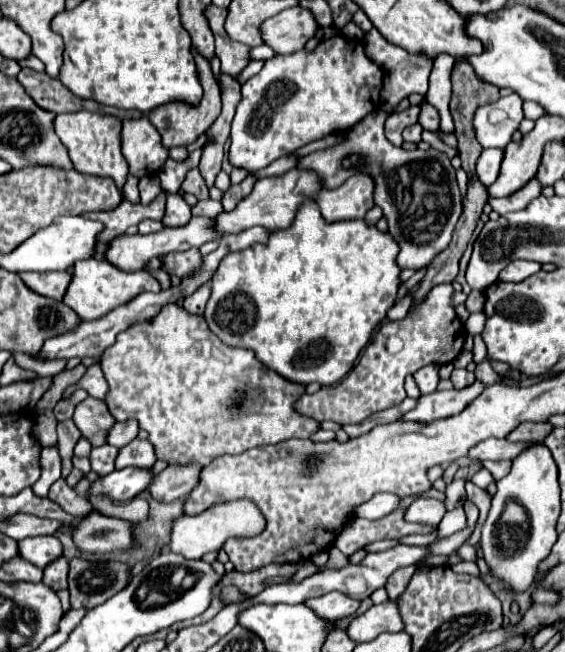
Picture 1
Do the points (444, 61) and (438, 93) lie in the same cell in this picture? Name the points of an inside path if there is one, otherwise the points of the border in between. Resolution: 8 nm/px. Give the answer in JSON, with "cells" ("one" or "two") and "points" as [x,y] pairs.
{"cells":"one","points":[[442,77]]}

